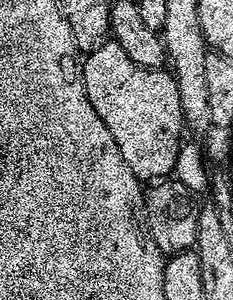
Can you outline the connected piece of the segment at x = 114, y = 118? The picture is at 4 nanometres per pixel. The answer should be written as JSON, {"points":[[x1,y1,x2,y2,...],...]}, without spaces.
{"points":[[111,38,80,61,81,81,87,98,111,130,123,162,141,182,156,182,168,177,177,167,183,137,179,90,172,71,165,68,135,66,131,58]]}

